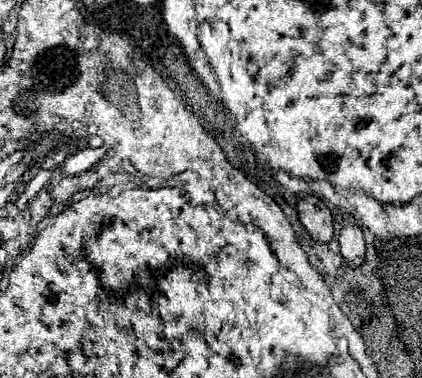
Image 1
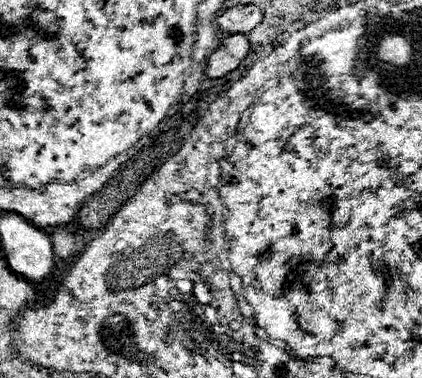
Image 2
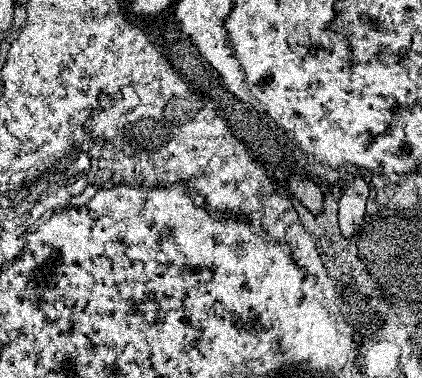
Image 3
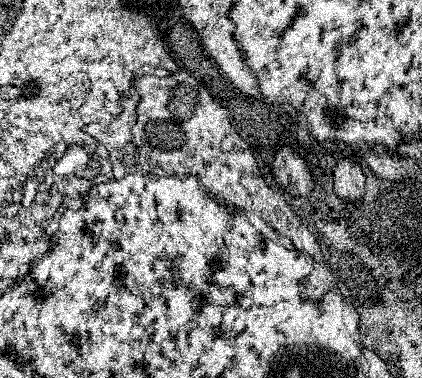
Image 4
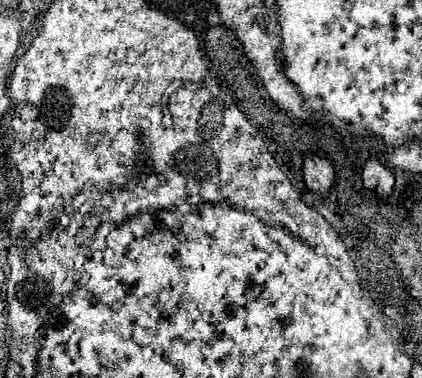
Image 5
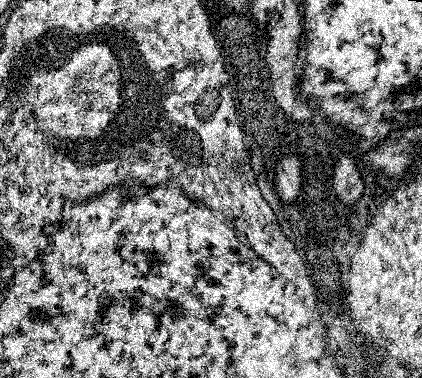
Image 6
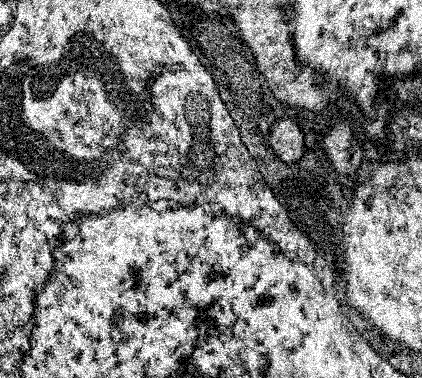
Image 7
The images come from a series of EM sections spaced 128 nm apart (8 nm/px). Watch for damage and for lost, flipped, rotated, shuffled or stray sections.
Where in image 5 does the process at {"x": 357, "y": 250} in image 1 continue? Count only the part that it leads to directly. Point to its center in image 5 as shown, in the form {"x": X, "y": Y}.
{"x": 376, "y": 178}

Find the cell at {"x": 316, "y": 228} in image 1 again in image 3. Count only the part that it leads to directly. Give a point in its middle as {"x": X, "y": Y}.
{"x": 312, "y": 198}

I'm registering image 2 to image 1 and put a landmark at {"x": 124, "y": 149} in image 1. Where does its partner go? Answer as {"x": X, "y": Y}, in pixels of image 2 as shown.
{"x": 185, "y": 258}

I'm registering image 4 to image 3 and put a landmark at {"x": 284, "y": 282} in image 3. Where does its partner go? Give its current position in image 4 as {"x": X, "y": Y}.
{"x": 290, "y": 269}

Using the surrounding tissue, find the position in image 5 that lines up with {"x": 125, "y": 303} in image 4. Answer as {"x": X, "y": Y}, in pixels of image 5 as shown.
{"x": 162, "y": 322}

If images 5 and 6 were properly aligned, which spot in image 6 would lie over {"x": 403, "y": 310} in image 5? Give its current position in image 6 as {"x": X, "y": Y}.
{"x": 347, "y": 333}

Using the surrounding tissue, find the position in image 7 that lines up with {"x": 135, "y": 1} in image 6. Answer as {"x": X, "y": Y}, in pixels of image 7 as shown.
{"x": 101, "y": 15}

